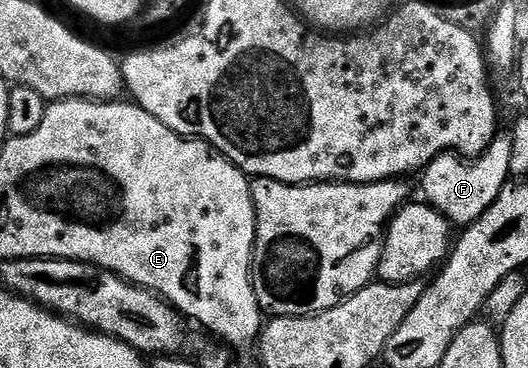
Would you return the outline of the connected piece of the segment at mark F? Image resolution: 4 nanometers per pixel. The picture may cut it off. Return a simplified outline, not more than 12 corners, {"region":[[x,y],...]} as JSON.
{"region":[[510,132],[480,157],[443,153],[422,170],[422,200],[471,225],[512,176]]}

